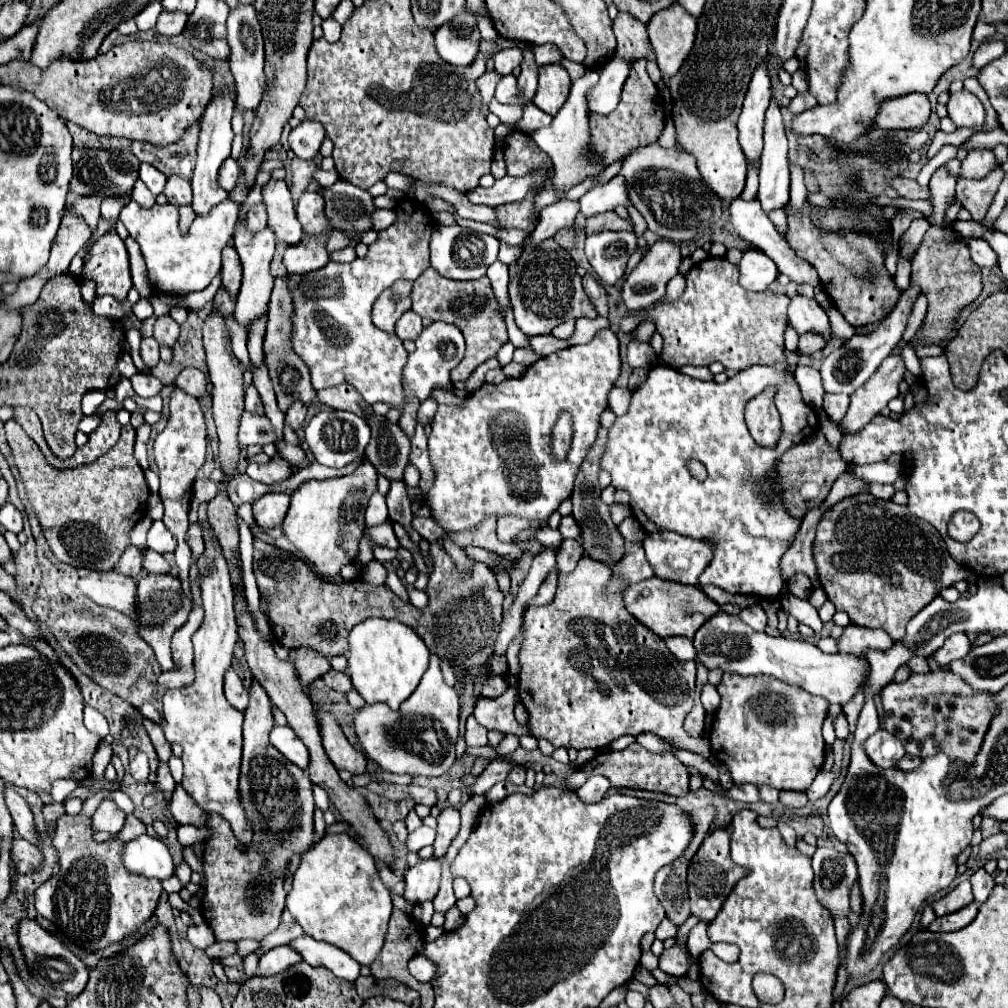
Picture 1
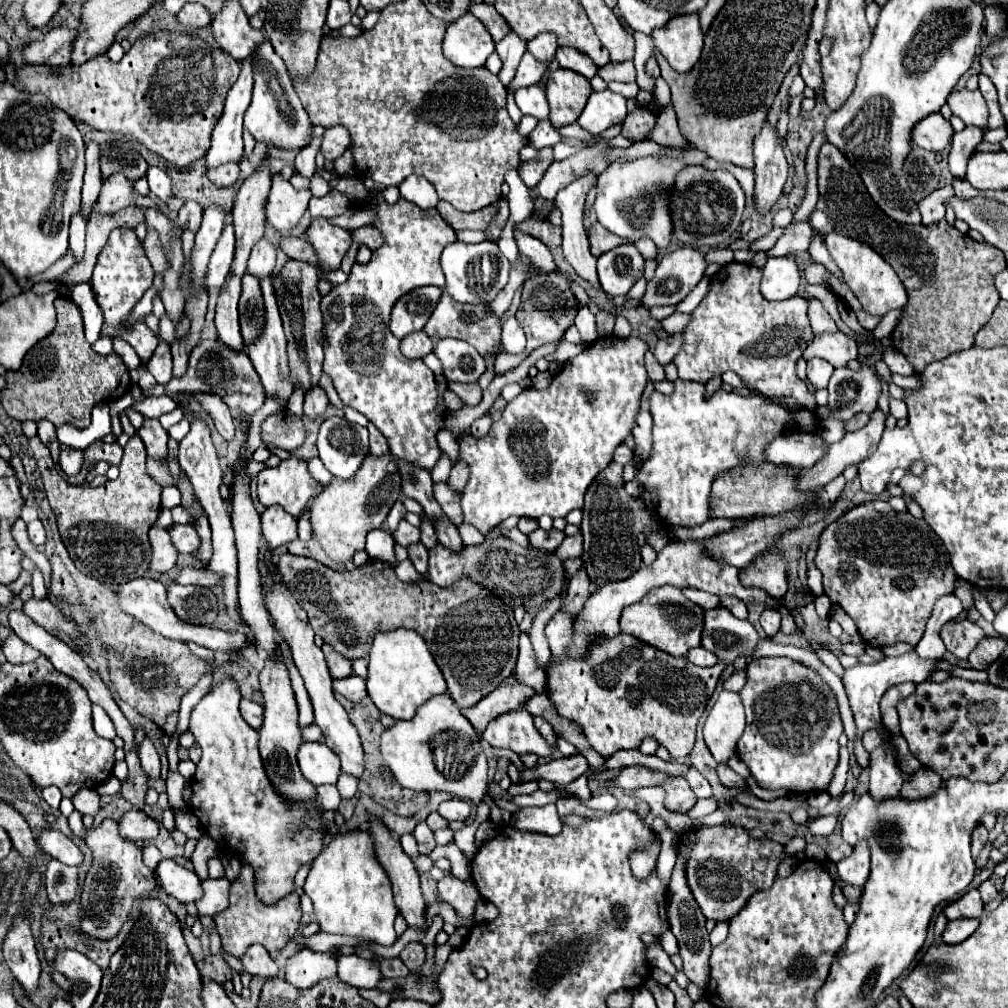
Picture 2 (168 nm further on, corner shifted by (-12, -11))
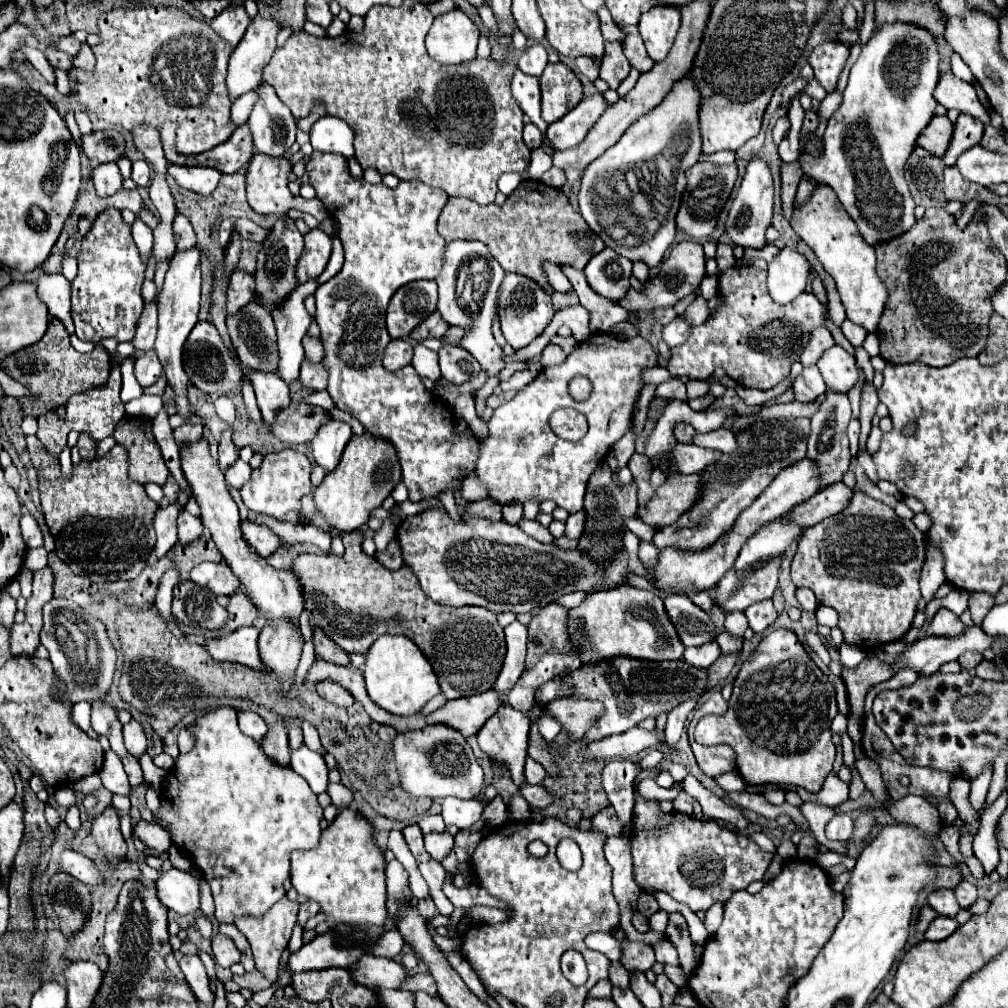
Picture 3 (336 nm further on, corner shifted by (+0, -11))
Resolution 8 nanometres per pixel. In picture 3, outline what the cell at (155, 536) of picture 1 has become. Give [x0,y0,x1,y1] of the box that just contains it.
[178,509,204,545]

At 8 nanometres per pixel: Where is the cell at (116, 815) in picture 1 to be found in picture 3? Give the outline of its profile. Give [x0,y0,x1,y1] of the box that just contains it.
[132,819,172,853]

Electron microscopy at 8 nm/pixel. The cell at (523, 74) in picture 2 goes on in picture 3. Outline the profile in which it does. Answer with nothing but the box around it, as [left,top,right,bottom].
[518,43,548,77]

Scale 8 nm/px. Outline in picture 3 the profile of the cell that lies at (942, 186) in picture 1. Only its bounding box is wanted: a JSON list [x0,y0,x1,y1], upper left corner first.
[942,115,984,165]

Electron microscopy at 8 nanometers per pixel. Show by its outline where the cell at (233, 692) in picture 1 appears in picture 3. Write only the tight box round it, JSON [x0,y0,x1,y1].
[238,709,268,741]

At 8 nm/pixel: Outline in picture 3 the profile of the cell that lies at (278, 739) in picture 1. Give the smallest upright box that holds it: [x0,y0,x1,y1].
[290,745,328,793]

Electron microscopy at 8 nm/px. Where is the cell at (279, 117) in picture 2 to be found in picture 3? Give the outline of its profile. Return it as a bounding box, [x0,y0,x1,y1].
[248,83,296,157]

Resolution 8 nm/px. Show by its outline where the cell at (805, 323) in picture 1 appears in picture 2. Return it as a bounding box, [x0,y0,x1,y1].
[802,333,858,367]

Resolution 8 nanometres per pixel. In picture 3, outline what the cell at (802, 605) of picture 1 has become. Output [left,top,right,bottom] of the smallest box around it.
[840,643,866,667]

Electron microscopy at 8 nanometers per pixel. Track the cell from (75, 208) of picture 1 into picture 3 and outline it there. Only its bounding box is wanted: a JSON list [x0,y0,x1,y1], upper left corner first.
[92,163,122,197]

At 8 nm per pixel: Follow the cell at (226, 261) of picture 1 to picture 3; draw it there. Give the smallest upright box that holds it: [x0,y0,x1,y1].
[226,301,278,371]

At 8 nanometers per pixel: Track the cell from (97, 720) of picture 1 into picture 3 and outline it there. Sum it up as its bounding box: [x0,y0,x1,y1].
[72,701,90,731]

